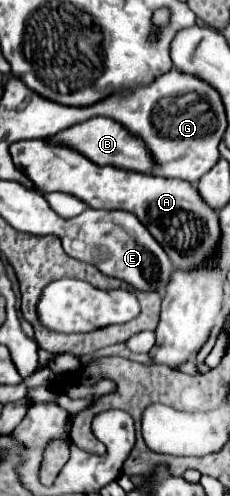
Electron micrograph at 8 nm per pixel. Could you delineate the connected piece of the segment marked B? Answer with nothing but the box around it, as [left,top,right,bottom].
[45,117,153,173]

